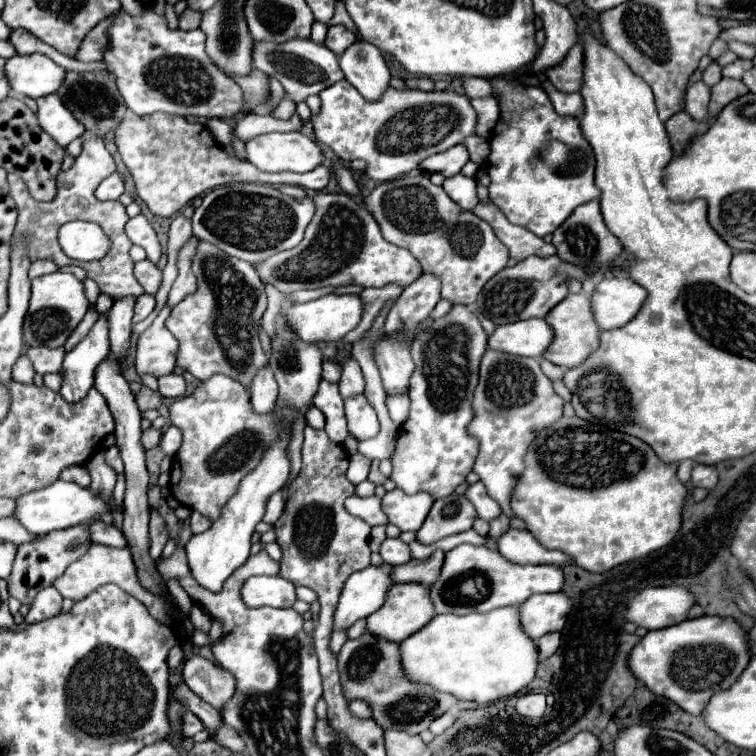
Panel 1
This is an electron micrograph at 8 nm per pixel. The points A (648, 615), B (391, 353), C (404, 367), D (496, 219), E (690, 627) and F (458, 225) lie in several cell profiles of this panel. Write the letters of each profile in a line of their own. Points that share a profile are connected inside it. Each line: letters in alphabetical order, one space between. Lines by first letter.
A
B C
D
E
F

